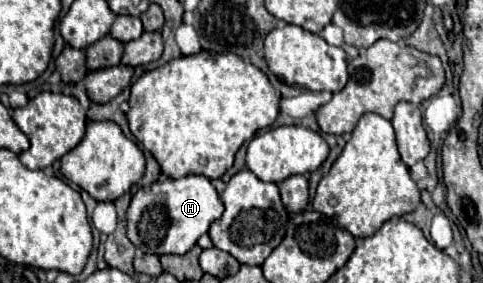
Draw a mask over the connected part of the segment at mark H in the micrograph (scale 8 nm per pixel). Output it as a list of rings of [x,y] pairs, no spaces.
[[[185,176],[179,180],[159,180],[151,186],[145,186],[135,192],[127,210],[127,238],[139,248],[143,254],[187,254],[199,240],[199,236],[207,234],[211,222],[219,220],[223,214],[223,202],[219,200],[213,184],[205,176]]]

